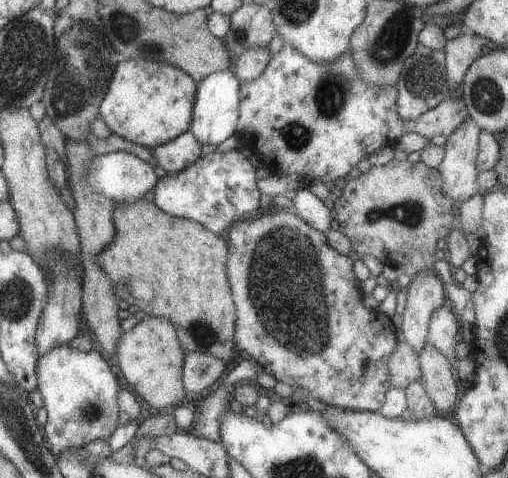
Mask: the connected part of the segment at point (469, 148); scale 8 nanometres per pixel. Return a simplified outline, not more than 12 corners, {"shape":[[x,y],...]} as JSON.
{"shape":[[466,119],[445,143],[442,193],[459,205],[478,185],[481,129]]}

